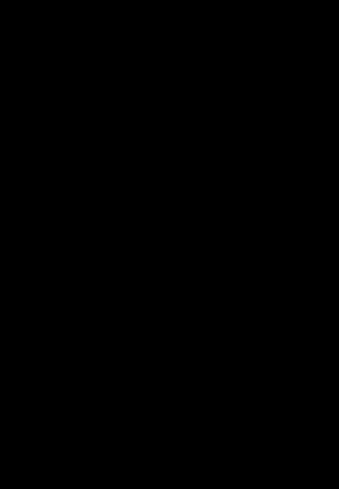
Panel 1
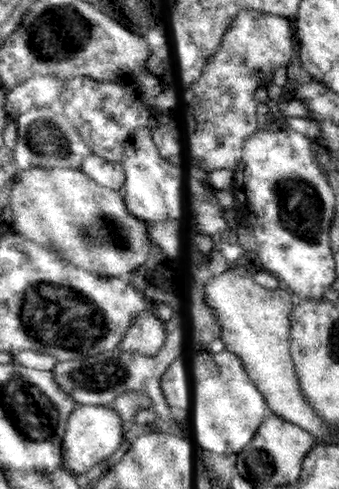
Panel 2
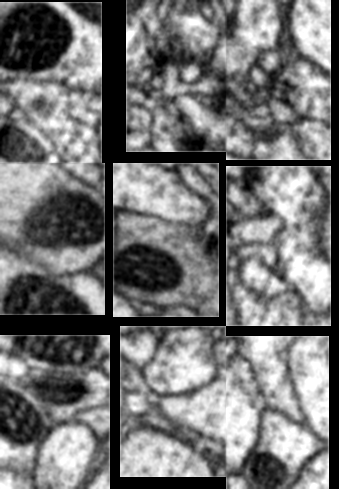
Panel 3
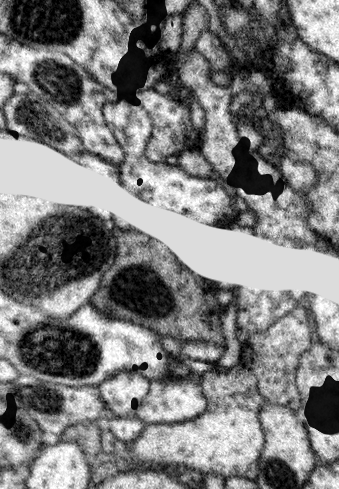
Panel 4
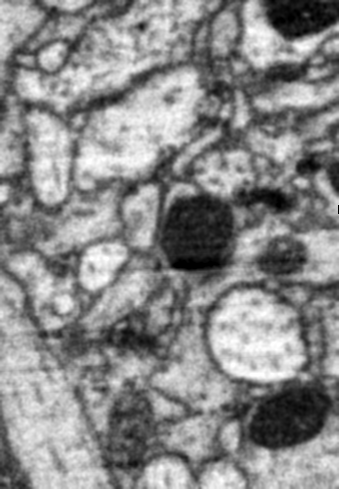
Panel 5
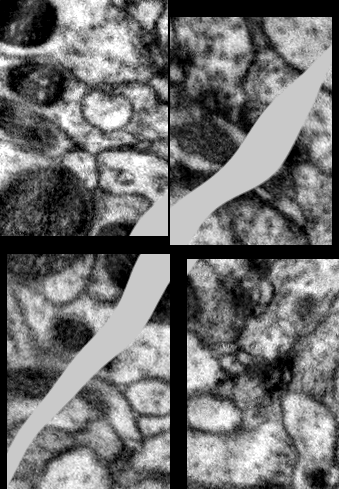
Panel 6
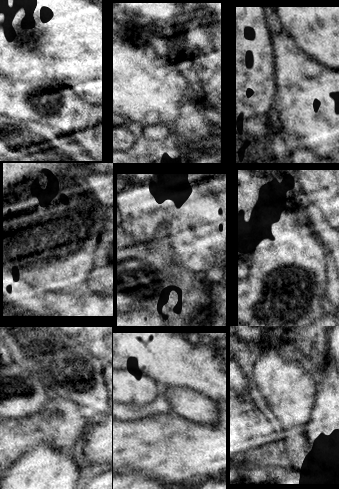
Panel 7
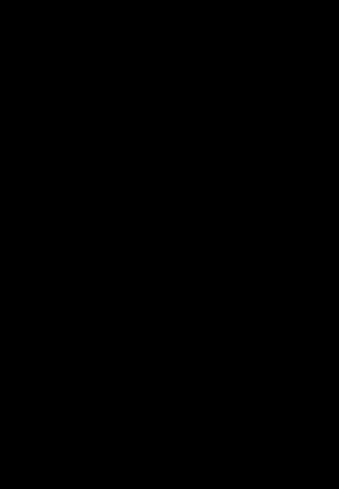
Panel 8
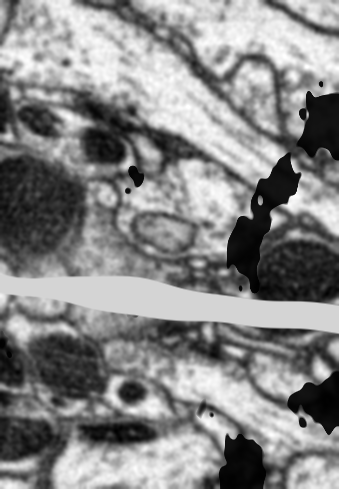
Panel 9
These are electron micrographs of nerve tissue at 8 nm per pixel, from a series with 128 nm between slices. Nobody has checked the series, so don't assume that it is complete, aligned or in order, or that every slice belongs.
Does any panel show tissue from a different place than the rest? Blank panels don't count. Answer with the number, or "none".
5

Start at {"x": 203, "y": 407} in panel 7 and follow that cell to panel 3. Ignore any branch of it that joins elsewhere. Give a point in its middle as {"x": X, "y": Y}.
{"x": 186, "y": 363}

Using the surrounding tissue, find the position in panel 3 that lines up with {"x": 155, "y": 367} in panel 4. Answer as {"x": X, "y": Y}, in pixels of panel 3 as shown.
{"x": 167, "y": 335}

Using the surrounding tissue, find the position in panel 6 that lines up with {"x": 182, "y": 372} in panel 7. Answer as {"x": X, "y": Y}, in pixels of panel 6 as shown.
{"x": 211, "y": 388}

